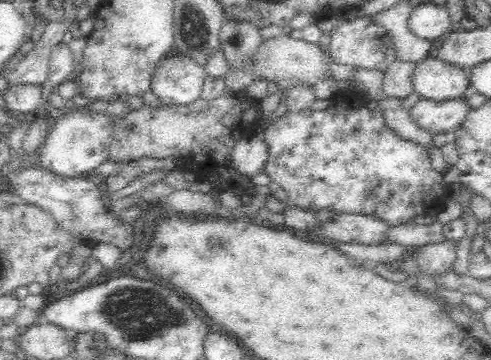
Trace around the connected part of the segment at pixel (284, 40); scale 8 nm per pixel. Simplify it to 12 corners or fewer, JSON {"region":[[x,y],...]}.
{"region":[[280,31],[223,77],[232,92],[258,79],[292,89],[330,76],[327,51]]}

